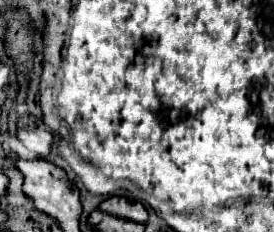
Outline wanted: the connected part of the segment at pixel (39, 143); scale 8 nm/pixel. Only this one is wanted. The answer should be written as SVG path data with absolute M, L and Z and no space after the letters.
M18 129L16 137L38 157L48 157L52 143L54 143L54 135L46 129Z

